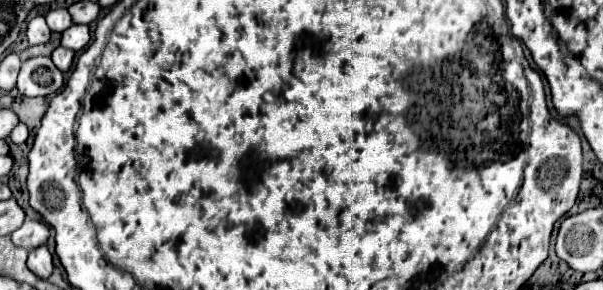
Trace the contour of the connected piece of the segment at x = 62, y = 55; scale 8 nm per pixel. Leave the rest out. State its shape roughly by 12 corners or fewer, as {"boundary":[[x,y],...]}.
{"boundary":[[57,47],[53,63],[67,73],[73,63],[73,51]]}

